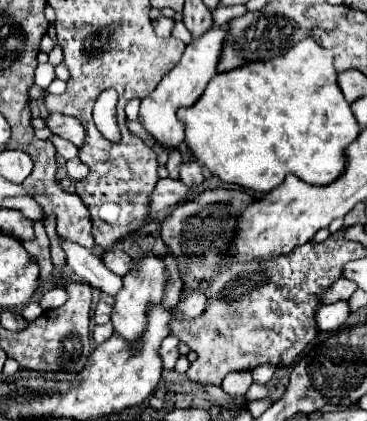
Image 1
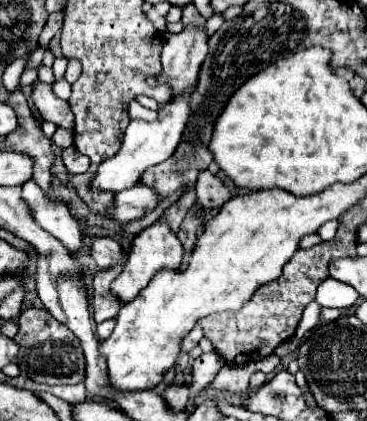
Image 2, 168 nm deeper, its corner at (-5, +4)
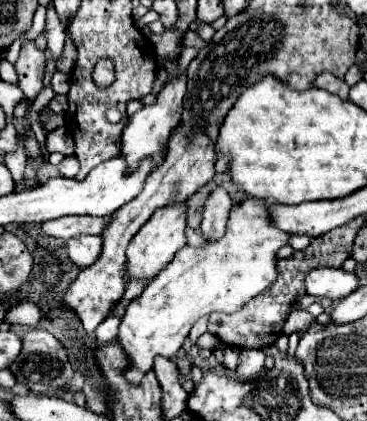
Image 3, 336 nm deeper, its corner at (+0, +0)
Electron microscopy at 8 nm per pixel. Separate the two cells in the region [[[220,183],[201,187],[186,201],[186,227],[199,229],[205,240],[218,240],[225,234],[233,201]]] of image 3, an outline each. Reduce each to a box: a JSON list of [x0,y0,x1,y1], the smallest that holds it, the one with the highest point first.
[[199,182,233,240],[186,183,215,229]]

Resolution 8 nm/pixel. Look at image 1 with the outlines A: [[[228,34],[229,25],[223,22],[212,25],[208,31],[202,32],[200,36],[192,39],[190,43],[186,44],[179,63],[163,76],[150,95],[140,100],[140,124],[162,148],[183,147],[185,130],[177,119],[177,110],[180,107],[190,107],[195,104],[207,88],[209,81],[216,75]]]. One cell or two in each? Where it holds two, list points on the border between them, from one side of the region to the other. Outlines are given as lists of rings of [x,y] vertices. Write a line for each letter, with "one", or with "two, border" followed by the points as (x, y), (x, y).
A: one

